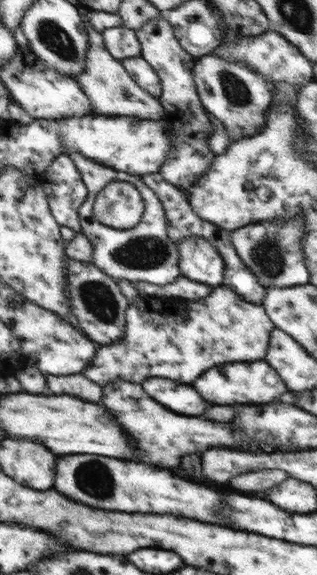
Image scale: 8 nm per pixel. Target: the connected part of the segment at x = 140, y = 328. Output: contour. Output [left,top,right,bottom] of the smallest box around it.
[82,285,275,386]

